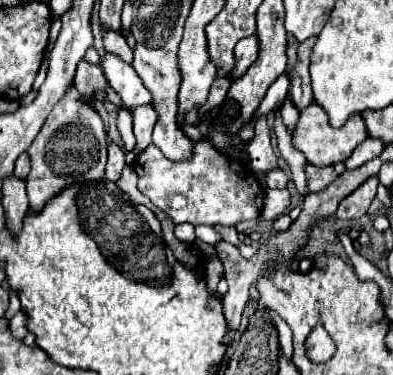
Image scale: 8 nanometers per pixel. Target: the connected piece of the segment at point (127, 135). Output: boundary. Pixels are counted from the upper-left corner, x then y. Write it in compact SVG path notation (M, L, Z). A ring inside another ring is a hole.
M118 107L118 113L116 113L116 123L118 123L118 133L124 141L124 147L126 151L130 152L136 147L136 137L134 137L134 131L132 131L132 111L128 107Z

